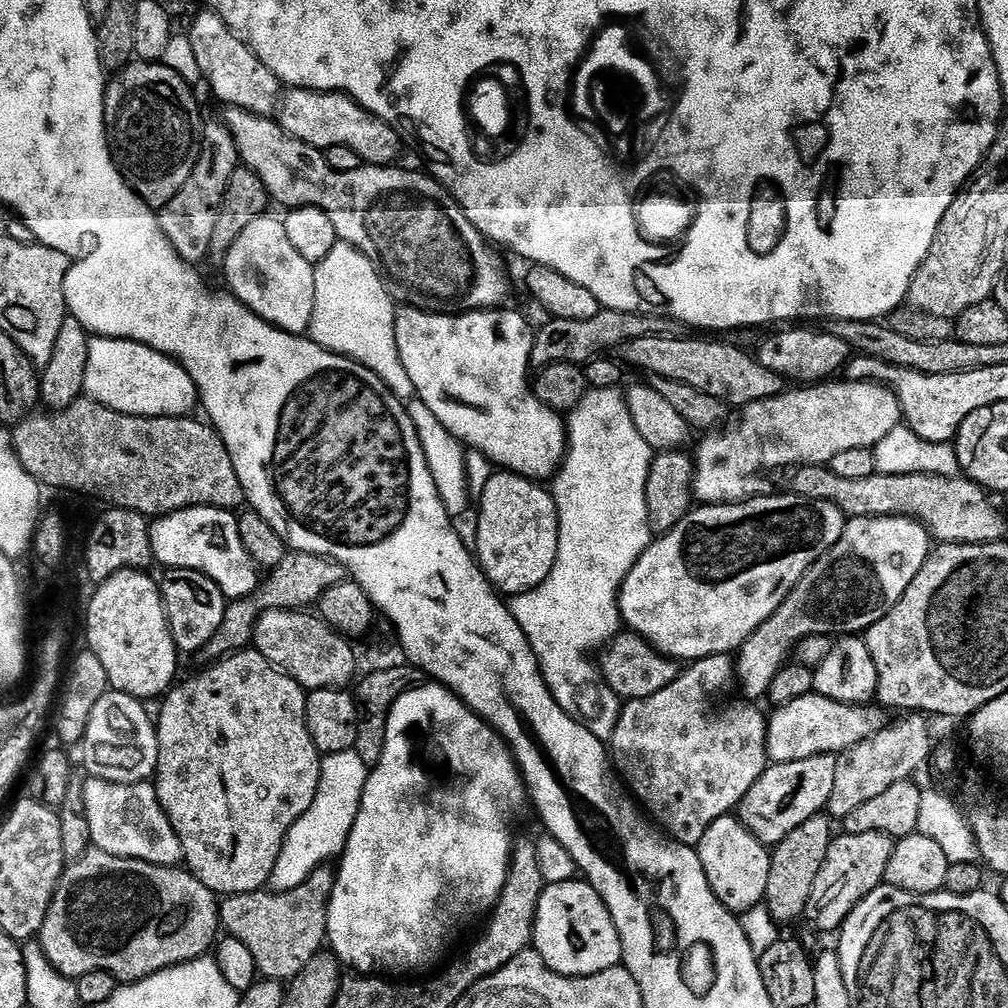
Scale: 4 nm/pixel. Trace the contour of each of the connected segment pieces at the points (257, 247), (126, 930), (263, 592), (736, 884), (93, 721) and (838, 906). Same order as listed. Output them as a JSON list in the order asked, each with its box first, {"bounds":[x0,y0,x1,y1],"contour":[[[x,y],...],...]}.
[{"bounds":[222,215,315,334],"contour":[[[278,215],[254,218],[234,242],[222,265],[231,295],[243,302],[256,316],[284,332],[304,334],[311,329],[314,310],[315,265],[293,248],[284,221]]]},{"bounds":[38,846,220,985],"contour":[[[95,846],[75,857],[65,867],[56,887],[46,922],[42,922],[38,941],[45,958],[55,971],[70,980],[81,976],[105,972],[121,985],[136,984],[175,964],[190,964],[213,951],[220,926],[220,906],[216,893],[183,867],[154,866],[141,860],[127,860],[114,854],[106,854]]]},{"bounds":[203,551,349,662],"contour":[[[289,551],[278,562],[278,566],[267,573],[266,579],[259,585],[256,592],[248,597],[233,599],[229,603],[222,626],[218,626],[218,634],[210,638],[210,642],[204,647],[203,655],[209,656],[209,661],[215,662],[223,657],[231,656],[234,652],[245,651],[253,643],[256,620],[272,608],[285,610],[304,610],[315,605],[320,595],[328,587],[336,583],[342,583],[349,579],[346,566],[342,566],[337,560],[330,560],[326,556],[315,556],[310,552]]]},{"bounds":[698,814,771,914],"contour":[[[729,814],[718,818],[702,834],[698,845],[702,870],[710,882],[710,890],[731,912],[743,914],[751,908],[761,907],[766,894],[766,882],[770,882],[771,851],[745,826],[744,821]]]},{"bounds":[82,690,157,783],"contour":[[[109,690],[98,700],[87,726],[87,733],[82,741],[84,764],[91,779],[122,783],[145,783],[156,772],[157,766],[157,734],[153,717],[146,712],[143,701],[133,698],[125,692]]]},{"bounds":[806,832,893,933],"contour":[[[844,832],[833,839],[830,850],[826,850],[826,862],[822,862],[822,870],[818,870],[818,878],[814,878],[814,891],[810,893],[810,902],[806,913],[809,920],[820,932],[835,933],[845,918],[869,896],[873,890],[885,883],[886,866],[890,862],[893,841],[886,834],[871,832],[870,834],[850,834]]]}]

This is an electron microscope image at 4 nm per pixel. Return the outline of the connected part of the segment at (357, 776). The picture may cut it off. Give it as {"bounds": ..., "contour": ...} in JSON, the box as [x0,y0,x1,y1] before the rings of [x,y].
{"bounds":[271,751,370,892],"contour":[[[353,751],[330,753],[320,761],[320,781],[318,794],[314,794],[314,802],[310,802],[310,810],[294,822],[288,832],[286,842],[282,846],[282,854],[278,854],[278,862],[272,871],[271,887],[277,892],[294,890],[302,886],[310,878],[315,868],[327,865],[328,859],[339,857],[348,841],[348,835],[356,818],[362,794],[366,790],[366,782],[370,766],[358,758]]]}

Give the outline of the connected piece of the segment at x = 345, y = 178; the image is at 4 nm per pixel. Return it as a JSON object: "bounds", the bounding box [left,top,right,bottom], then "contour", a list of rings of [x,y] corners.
{"bounds":[222,108,504,314],"contour":[[[228,108],[225,113],[222,120],[236,143],[236,150],[240,155],[241,165],[250,169],[262,180],[266,186],[269,197],[271,197],[275,203],[277,200],[278,203],[285,204],[285,209],[288,210],[293,208],[320,208],[328,215],[330,222],[334,222],[334,230],[339,236],[339,239],[345,244],[353,244],[363,256],[370,258],[370,262],[380,269],[380,274],[384,277],[389,289],[391,289],[399,299],[401,296],[404,302],[410,301],[411,307],[422,308],[425,312],[446,312],[449,314],[492,310],[497,306],[503,305],[500,304],[504,300],[503,274],[492,265],[490,257],[480,256],[484,252],[483,246],[485,247],[482,243],[480,233],[473,228],[472,223],[466,218],[466,214],[460,208],[459,202],[457,202],[457,200],[455,200],[437,180],[433,180],[431,175],[425,174],[423,171],[421,171],[422,173],[407,172],[406,169],[400,168],[401,166],[381,166],[378,164],[364,164],[358,170],[335,172],[334,170],[330,170],[330,166],[324,161],[324,154],[321,149],[311,148],[306,142],[302,142],[293,136],[286,135],[286,133],[280,129],[279,123],[277,123],[275,119],[269,118],[268,116],[256,116],[254,113],[247,112],[241,108]]]}

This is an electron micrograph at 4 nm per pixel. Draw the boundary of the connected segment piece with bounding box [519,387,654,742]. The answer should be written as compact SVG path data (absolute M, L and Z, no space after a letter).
M619 387L593 388L585 394L582 402L578 402L578 406L570 413L566 420L566 455L563 457L562 463L559 465L558 471L555 473L554 479L550 484L550 491L556 503L558 522L560 523L560 529L558 530L558 556L554 558L554 568L550 570L546 582L542 582L540 587L531 593L532 616L521 615L519 617L522 634L526 634L530 646L538 658L540 673L544 675L544 681L548 687L548 696L551 699L556 699L553 700L555 707L566 710L566 714L570 714L570 718L574 718L574 722L586 726L586 730L590 730L590 734L594 734L598 739L605 742L611 741L614 730L618 726L622 701L619 696L615 696L608 689L607 684L603 682L592 684L595 680L598 680L598 672L594 667L593 661L592 664L588 661L587 652L594 651L596 647L599 649L601 646L607 645L608 641L621 631L622 621L620 618L620 605L618 603L620 587L626 574L634 566L634 562L648 549L648 545L654 539L654 533L648 524L646 504L647 476L654 470L652 456L654 456L654 450L648 445L646 438L642 434L638 434L638 428L634 426L634 422L630 418L630 412L624 402L624 395Z

